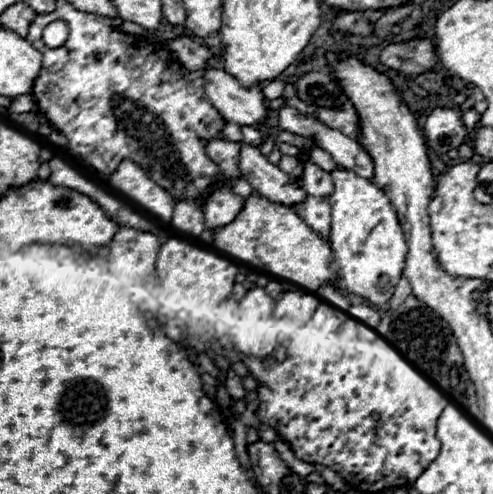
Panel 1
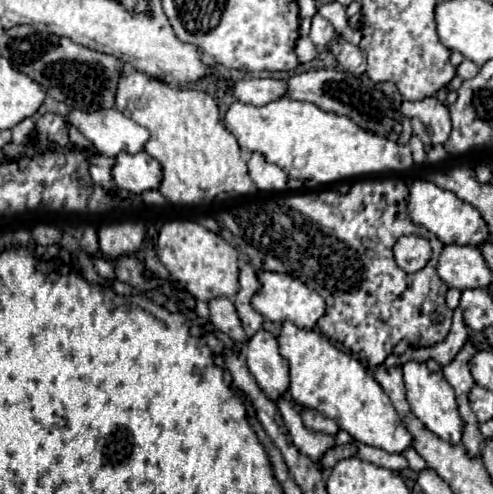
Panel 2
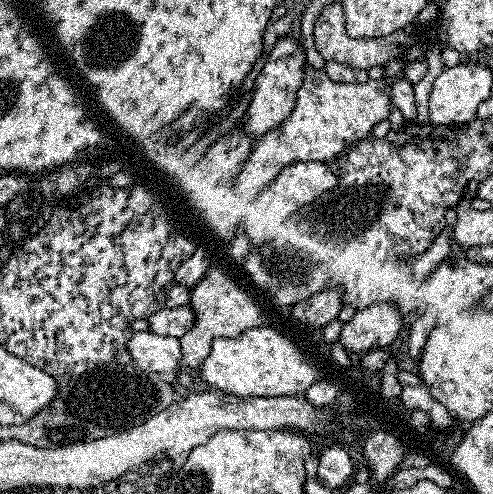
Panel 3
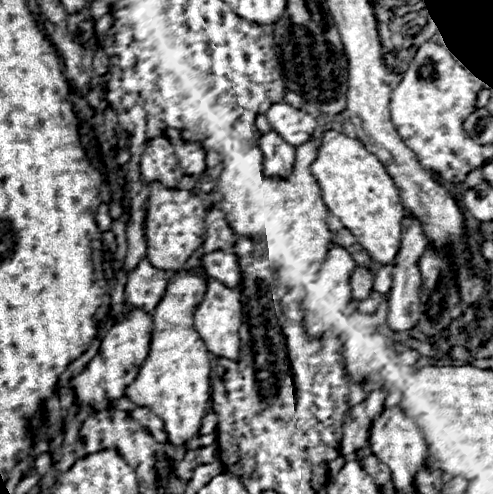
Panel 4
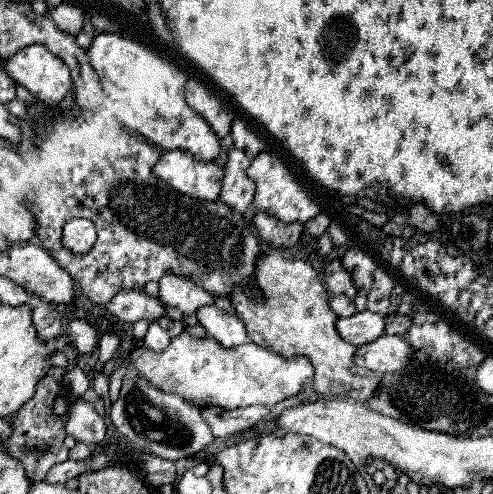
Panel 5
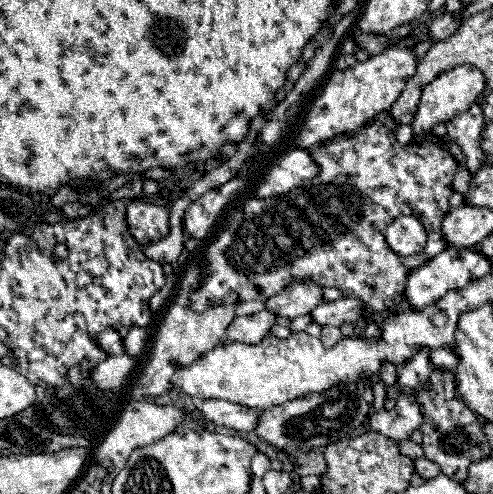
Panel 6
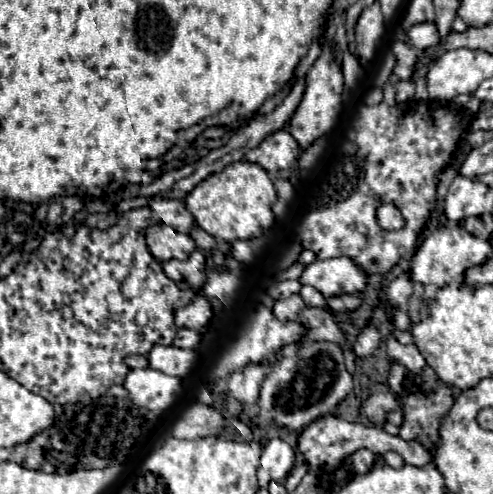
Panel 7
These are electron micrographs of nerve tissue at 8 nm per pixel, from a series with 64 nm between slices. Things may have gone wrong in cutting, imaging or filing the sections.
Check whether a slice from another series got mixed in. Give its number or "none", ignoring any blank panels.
none

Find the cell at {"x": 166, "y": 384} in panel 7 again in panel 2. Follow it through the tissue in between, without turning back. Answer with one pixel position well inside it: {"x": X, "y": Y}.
{"x": 108, "y": 131}

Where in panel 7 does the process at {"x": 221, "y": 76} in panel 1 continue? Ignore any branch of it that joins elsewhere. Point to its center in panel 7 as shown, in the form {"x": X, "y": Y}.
{"x": 334, "y": 276}

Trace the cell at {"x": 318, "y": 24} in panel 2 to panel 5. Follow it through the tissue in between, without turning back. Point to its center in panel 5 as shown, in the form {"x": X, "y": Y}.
{"x": 193, "y": 490}

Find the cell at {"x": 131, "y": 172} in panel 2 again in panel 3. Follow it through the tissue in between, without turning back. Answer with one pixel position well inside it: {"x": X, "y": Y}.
{"x": 177, "y": 322}

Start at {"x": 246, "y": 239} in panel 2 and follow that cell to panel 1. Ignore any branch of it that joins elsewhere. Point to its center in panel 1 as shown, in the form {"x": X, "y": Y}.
{"x": 116, "y": 97}

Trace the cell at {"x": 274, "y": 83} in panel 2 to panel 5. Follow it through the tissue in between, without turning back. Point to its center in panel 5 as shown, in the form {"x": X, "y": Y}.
{"x": 226, "y": 422}

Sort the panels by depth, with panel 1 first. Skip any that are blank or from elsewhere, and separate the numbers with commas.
1, 4, 3, 7, 5, 6, 2

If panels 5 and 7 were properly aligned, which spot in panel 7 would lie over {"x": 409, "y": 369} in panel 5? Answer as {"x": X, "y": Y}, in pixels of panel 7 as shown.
{"x": 117, "y": 405}

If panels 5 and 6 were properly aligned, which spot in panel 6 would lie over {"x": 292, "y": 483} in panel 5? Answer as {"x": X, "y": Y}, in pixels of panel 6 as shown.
{"x": 188, "y": 482}

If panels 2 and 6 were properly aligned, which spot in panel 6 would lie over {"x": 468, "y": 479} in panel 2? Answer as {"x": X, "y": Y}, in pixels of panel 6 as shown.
{"x": 488, "y": 30}

